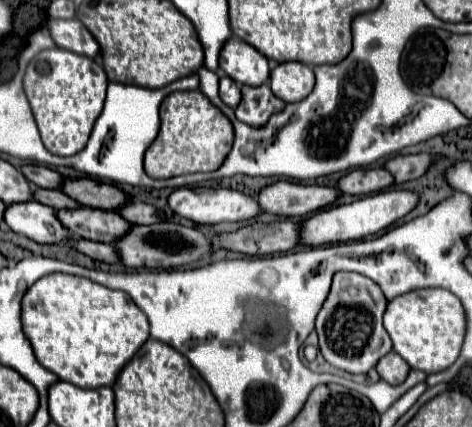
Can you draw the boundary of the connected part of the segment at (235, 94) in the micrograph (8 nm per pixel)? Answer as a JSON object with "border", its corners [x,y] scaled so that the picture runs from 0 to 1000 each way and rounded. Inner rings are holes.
{"border":[[[472,176],[464,185],[464,222],[468,222],[468,232],[472,232],[477,246],[485,246],[489,255],[498,255],[506,246],[506,237],[511,237],[511,204],[506,204],[506,194],[498,194],[494,185],[485,185],[481,176]]]}

